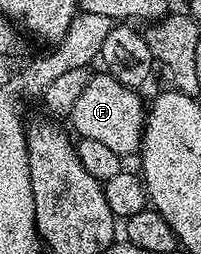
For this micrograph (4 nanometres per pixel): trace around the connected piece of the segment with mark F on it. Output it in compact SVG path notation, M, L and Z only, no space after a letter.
M107 72L93 73L88 79L82 96L74 103L70 115L71 129L80 138L95 140L106 148L118 152L121 156L135 155L140 149L140 139L144 132L146 102L139 98L133 87L114 80Z

